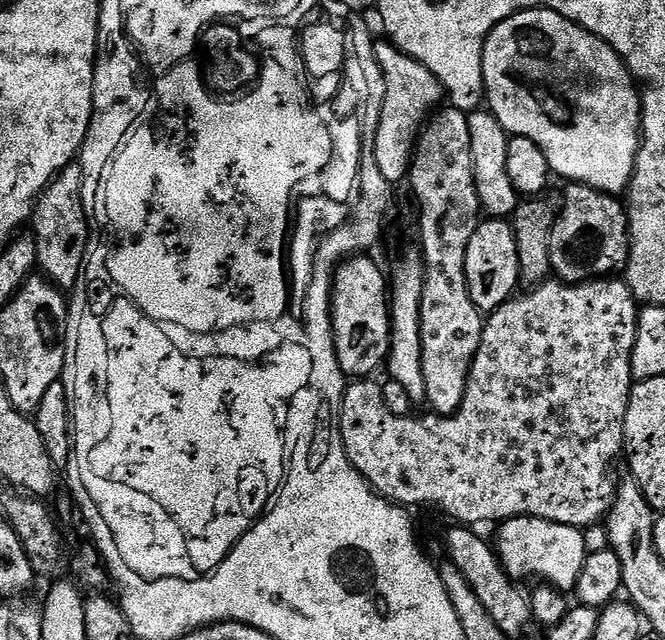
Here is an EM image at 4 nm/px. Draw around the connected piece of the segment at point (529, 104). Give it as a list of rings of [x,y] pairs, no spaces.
[[[527,8],[524,12],[516,12],[510,18],[498,22],[494,30],[486,38],[482,58],[482,74],[484,75],[484,94],[487,107],[498,118],[498,122],[504,127],[509,137],[521,136],[530,138],[546,154],[546,162],[550,162],[553,173],[558,177],[565,176],[565,181],[577,184],[589,184],[597,188],[599,192],[611,192],[620,194],[627,189],[629,181],[632,180],[632,171],[636,165],[636,155],[640,149],[642,139],[642,92],[638,87],[638,81],[632,75],[631,70],[624,65],[624,59],[613,50],[609,44],[602,42],[595,32],[588,32],[580,24],[570,22],[562,18],[549,8]]]

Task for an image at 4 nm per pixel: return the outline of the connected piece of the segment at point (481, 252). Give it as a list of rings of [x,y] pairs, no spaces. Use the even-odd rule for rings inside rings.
[[[484,218],[470,237],[470,246],[466,246],[466,286],[470,290],[470,298],[474,306],[478,306],[481,312],[490,314],[496,308],[501,308],[508,300],[517,295],[521,287],[520,262],[518,258],[518,242],[516,231],[511,223],[504,218]]]

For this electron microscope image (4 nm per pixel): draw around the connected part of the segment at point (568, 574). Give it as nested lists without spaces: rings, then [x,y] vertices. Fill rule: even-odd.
[[[515,516],[513,520],[503,521],[499,528],[494,547],[513,580],[525,582],[531,576],[539,576],[542,579],[539,581],[545,585],[561,590],[575,589],[578,574],[582,574],[582,566],[590,551],[581,529],[533,516]]]

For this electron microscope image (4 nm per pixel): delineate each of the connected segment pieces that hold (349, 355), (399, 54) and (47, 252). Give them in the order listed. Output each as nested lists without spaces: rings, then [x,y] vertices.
[[[357,254],[341,263],[332,282],[332,338],[336,342],[336,357],[340,369],[348,378],[368,378],[385,367],[388,347],[392,341],[392,317],[390,315],[390,280],[371,260],[371,255]]]
[[[391,42],[383,43],[375,45],[376,61],[384,75],[384,101],[374,142],[374,158],[378,158],[378,170],[382,170],[382,178],[386,178],[388,185],[396,186],[399,180],[409,179],[416,142],[420,139],[424,125],[441,107],[446,93],[438,78],[426,70],[421,60],[410,58]]]
[[[79,163],[68,164],[45,186],[43,194],[32,209],[30,231],[36,236],[39,271],[61,292],[68,294],[78,282],[88,254],[89,227],[83,202],[84,170]]]

